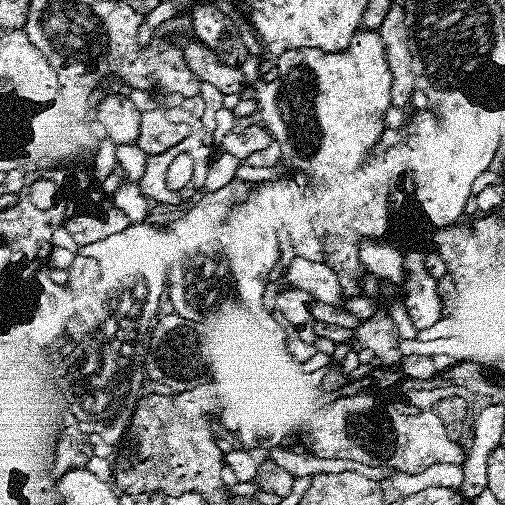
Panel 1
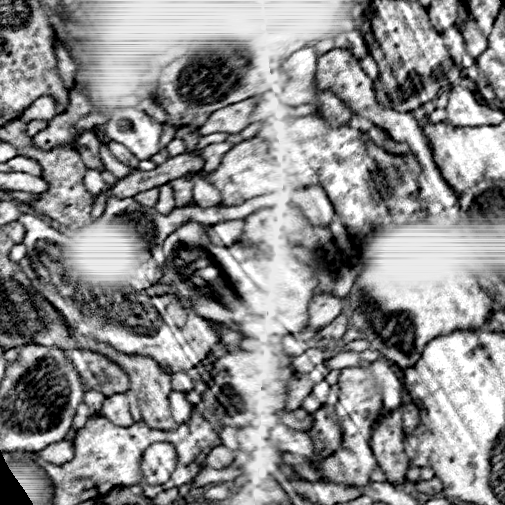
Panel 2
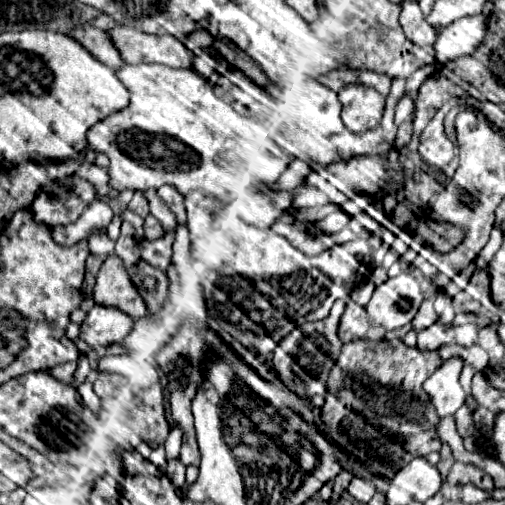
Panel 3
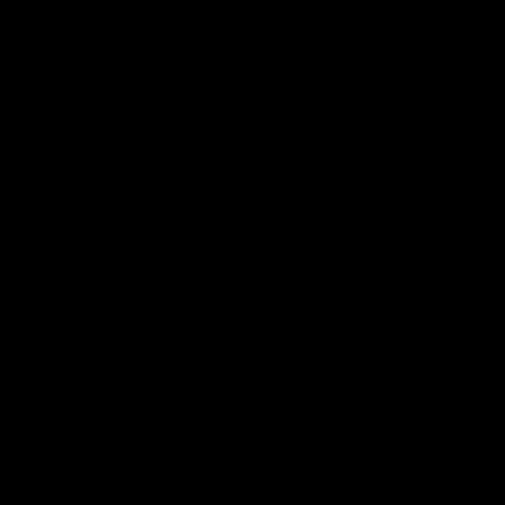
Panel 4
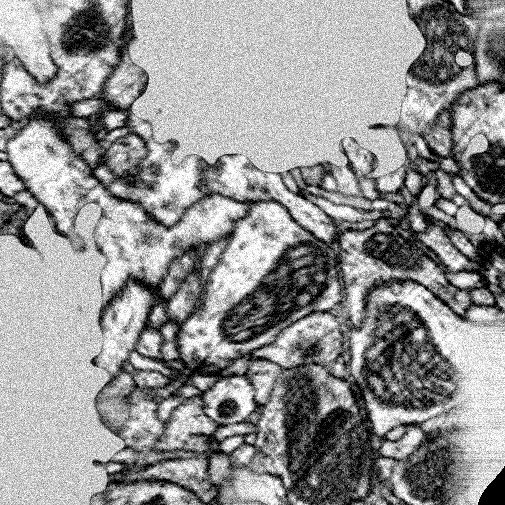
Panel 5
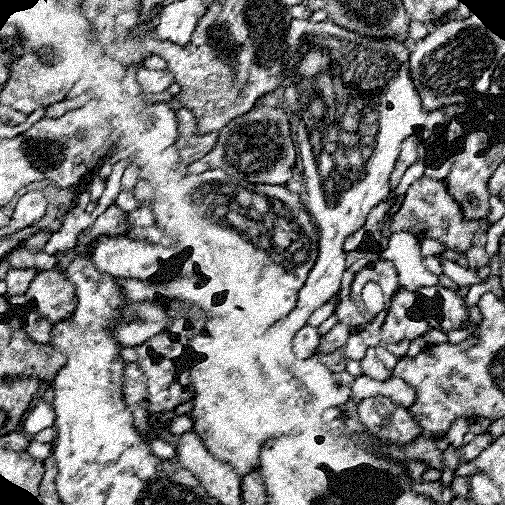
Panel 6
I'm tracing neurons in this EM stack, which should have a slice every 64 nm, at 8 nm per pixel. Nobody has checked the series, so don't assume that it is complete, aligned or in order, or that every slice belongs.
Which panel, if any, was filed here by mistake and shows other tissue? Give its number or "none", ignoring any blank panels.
none

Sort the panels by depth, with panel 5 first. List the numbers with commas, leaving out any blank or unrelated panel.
5, 3, 6, 1, 2

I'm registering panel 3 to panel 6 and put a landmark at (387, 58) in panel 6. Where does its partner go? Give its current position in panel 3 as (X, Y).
(261, 504)

